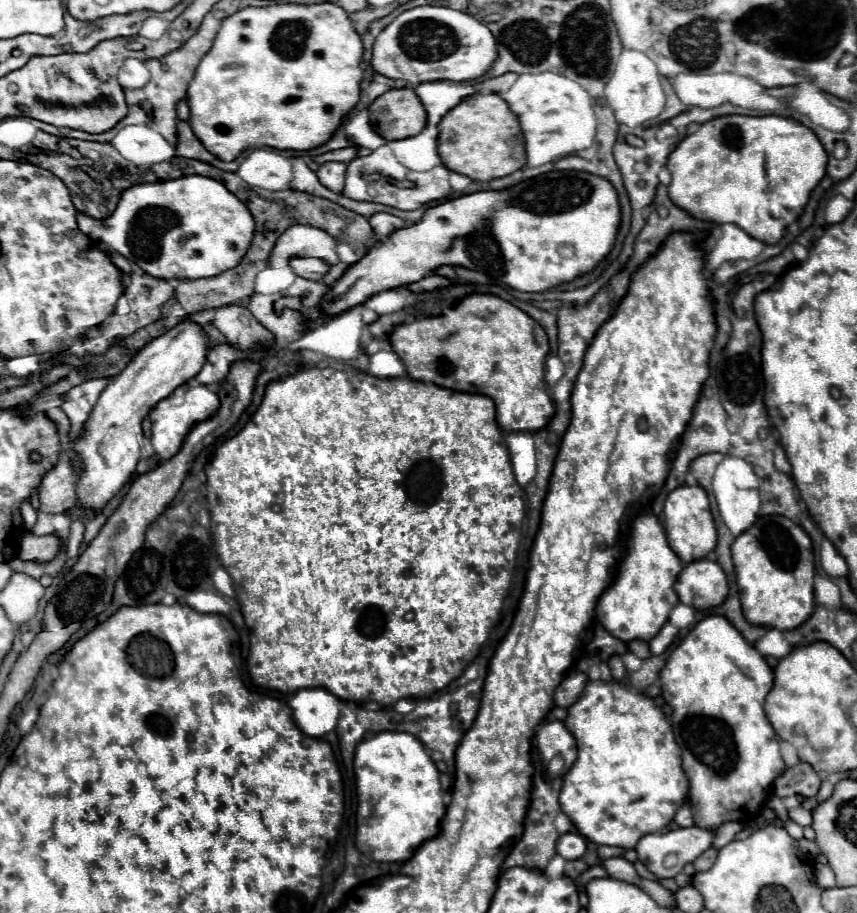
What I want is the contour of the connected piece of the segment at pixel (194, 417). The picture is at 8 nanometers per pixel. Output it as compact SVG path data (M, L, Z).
M182 384L178 386L168 398L160 400L158 406L150 412L150 420L152 420L152 446L156 450L156 456L160 460L170 460L172 456L178 454L186 434L192 430L192 426L196 426L198 422L204 422L208 420L210 416L214 416L220 408L220 398L208 390L206 386L202 384L196 384L196 386L188 386L188 384Z

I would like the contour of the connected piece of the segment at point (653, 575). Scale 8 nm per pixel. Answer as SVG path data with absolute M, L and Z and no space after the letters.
M648 512L634 518L628 538L628 550L624 560L620 562L616 582L600 596L596 604L596 616L600 624L622 642L650 642L668 622L672 608L680 604L672 588L680 570L682 562L668 546L664 526L660 524L660 520Z

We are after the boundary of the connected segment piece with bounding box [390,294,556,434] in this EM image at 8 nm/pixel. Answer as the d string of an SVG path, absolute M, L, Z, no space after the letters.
M472 294L464 298L454 308L446 310L436 318L418 318L410 324L396 326L390 334L390 342L394 352L406 366L410 378L420 382L434 382L436 386L468 392L468 394L484 394L496 404L496 420L498 426L508 434L508 430L542 430L548 426L548 418L556 412L552 398L546 392L544 368L548 356L548 338L542 326L532 320L526 312L518 310L510 302L492 296L492 294Z

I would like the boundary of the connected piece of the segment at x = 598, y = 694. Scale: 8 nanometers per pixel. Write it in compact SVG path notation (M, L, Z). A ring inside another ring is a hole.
M590 680L582 696L568 708L564 724L578 742L578 758L564 776L560 806L584 838L594 844L634 848L642 836L662 830L674 818L688 794L688 778L682 770L672 726L654 700L632 692L624 682Z

